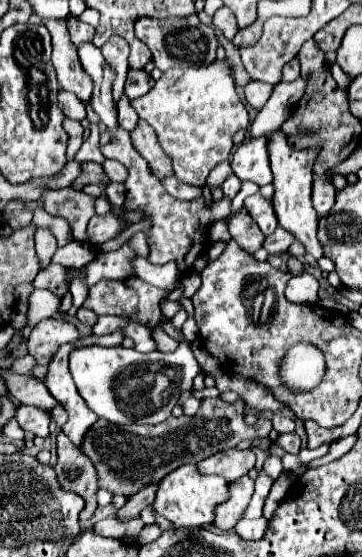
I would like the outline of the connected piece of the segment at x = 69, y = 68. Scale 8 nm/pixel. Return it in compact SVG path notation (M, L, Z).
M52 23L50 25L50 35L52 35L52 63L58 75L58 83L64 91L74 93L80 101L88 101L92 95L92 81L84 73L76 47L72 45L66 25L64 23Z

